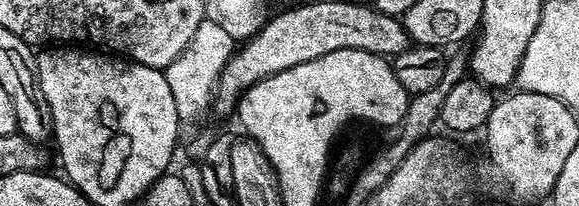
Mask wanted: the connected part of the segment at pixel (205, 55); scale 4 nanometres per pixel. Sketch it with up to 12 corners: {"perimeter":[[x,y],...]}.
{"perimeter":[[209,19],[163,71],[183,122],[209,112],[237,42]]}

